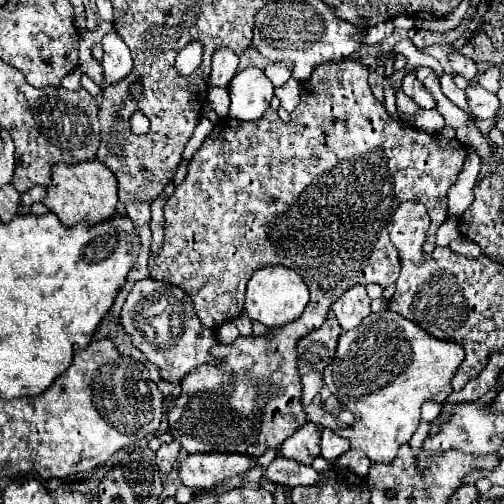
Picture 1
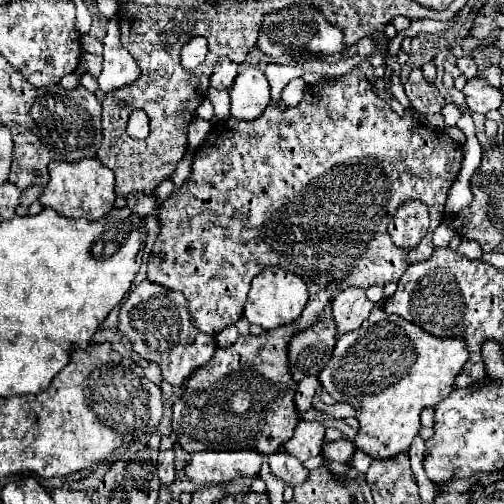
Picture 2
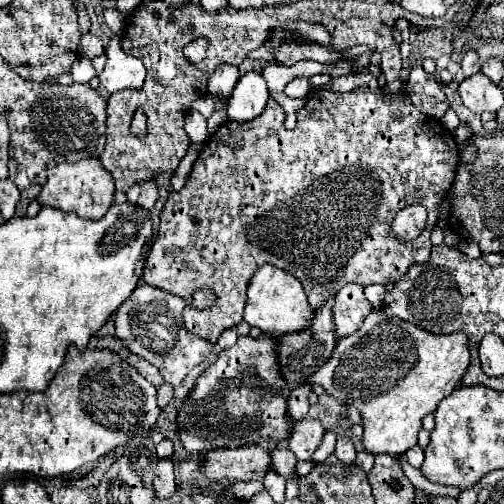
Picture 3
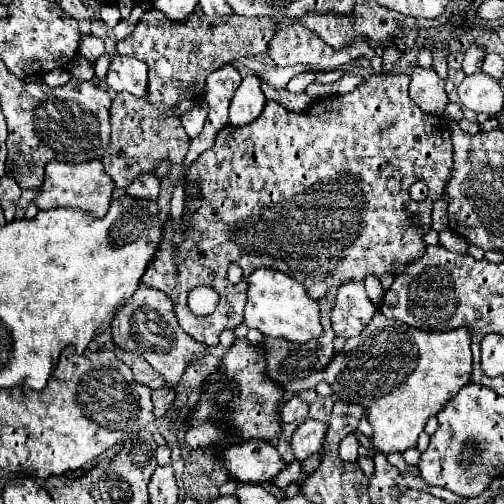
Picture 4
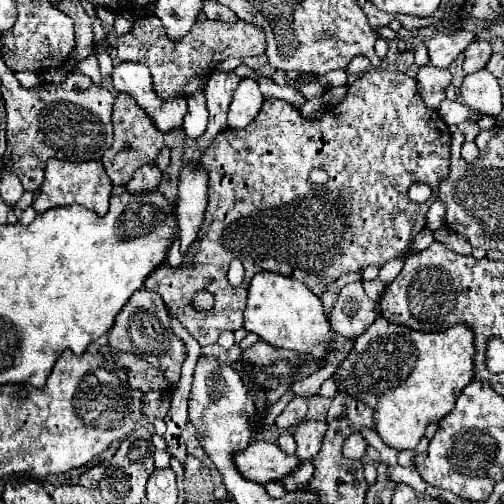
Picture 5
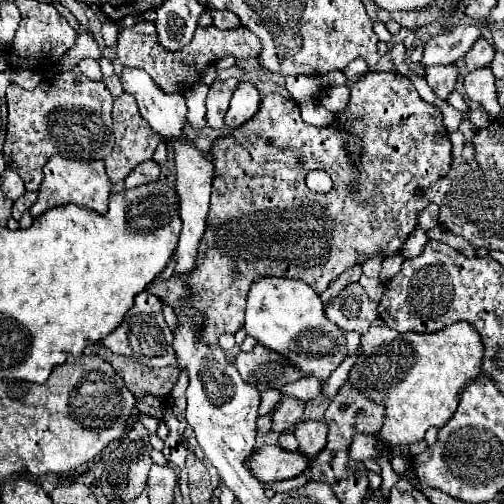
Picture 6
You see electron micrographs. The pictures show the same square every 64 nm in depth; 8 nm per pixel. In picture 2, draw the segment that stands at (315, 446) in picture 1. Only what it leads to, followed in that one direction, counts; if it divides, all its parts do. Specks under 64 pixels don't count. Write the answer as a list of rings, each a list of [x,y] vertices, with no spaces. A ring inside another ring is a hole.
[[[300,420],[294,436],[284,444],[286,452],[290,456],[296,456],[300,462],[306,462],[308,458],[314,458],[322,452],[324,444],[324,426],[316,420]]]

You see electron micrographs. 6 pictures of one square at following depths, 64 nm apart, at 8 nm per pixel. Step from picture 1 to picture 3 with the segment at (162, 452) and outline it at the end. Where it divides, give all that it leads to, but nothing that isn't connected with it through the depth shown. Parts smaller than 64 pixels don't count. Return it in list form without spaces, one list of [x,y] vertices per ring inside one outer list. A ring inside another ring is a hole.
[[[160,460],[154,472],[152,480],[154,488],[154,498],[158,500],[170,500],[176,492],[176,482],[174,482],[174,464],[172,460]]]

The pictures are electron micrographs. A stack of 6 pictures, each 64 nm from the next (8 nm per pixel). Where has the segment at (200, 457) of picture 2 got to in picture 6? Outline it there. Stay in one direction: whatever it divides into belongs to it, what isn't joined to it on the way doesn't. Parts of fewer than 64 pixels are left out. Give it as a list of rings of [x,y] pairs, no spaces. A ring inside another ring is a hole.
[[[262,446],[248,458],[248,470],[262,482],[290,480],[306,472],[310,458],[302,452],[288,452],[280,446]]]

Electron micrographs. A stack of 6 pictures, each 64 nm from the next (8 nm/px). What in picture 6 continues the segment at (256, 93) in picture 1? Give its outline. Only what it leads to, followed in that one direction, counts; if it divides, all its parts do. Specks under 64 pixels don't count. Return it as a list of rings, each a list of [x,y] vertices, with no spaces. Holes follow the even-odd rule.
[[[240,82],[238,88],[234,90],[234,96],[230,100],[230,108],[224,116],[226,124],[228,126],[242,126],[246,124],[260,108],[260,96],[258,96],[258,90],[248,84],[248,82]]]

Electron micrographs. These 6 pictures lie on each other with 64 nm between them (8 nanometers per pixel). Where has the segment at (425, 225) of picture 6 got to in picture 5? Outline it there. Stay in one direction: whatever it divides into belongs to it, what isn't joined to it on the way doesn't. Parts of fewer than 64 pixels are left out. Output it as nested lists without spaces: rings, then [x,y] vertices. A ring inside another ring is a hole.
[[[438,200],[428,208],[426,212],[426,228],[438,230],[444,226],[444,208],[438,204]]]

